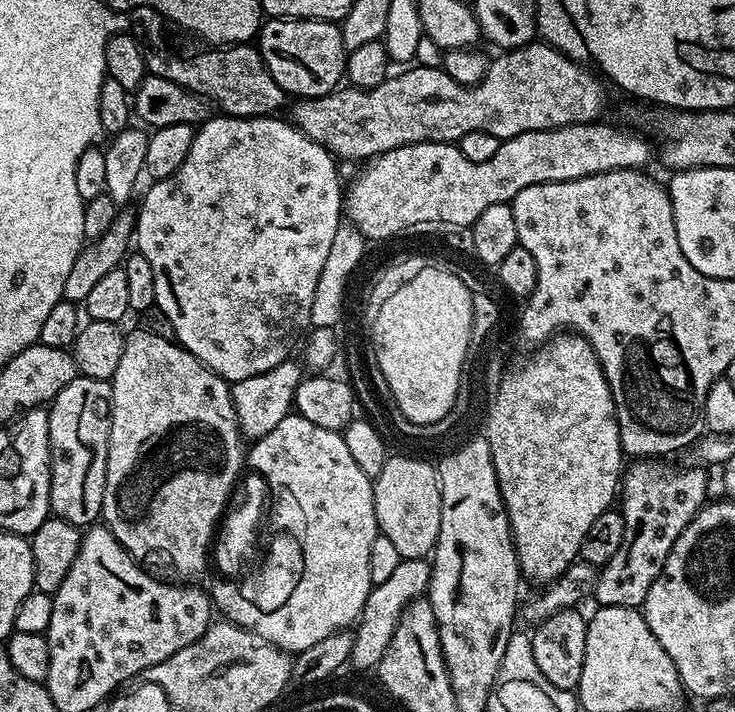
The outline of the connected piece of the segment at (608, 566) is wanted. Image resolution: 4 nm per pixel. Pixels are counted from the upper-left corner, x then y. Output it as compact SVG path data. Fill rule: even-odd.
M636 458L623 473L618 485L618 510L624 519L622 546L597 571L594 596L599 607L639 609L646 594L650 594L650 586L662 574L674 542L709 499L708 476L703 467L675 468L664 463L668 462L660 458Z

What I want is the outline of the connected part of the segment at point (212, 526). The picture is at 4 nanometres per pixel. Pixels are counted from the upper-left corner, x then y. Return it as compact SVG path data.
M128 332L124 338L124 349L122 350L122 359L118 362L118 370L114 370L111 381L112 385L112 399L110 401L110 419L108 421L108 461L106 462L106 490L104 491L104 510L102 513L103 527L108 528L114 534L114 538L122 547L127 550L133 558L135 558L137 564L141 568L144 568L152 576L157 576L160 580L166 580L169 582L192 582L195 576L200 576L204 572L204 567L210 564L210 549L213 547L214 537L217 535L218 525L221 523L222 517L225 514L226 509L229 507L230 501L234 496L234 489L237 487L238 481L242 476L242 469L246 464L246 440L245 437L240 435L240 427L236 421L236 415L234 414L234 406L232 405L232 390L229 381L224 380L214 370L210 370L203 364L199 358L194 354L187 352L181 344L175 339L169 338L167 340L164 336L159 336L156 332Z

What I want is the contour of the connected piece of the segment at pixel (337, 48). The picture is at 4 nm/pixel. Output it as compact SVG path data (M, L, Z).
M268 18L263 21L258 33L258 47L274 82L278 82L278 86L282 86L289 97L325 96L328 92L337 91L345 79L346 49L339 23L330 20Z

